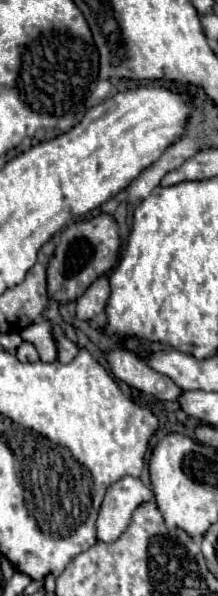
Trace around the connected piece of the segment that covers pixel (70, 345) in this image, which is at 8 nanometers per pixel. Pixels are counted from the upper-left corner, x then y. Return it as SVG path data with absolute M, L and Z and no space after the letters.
M54 324L54 338L56 338L56 344L58 344L58 360L64 362L64 364L68 364L78 354L78 346L74 342L70 342L64 336L62 328L56 326L56 324Z

